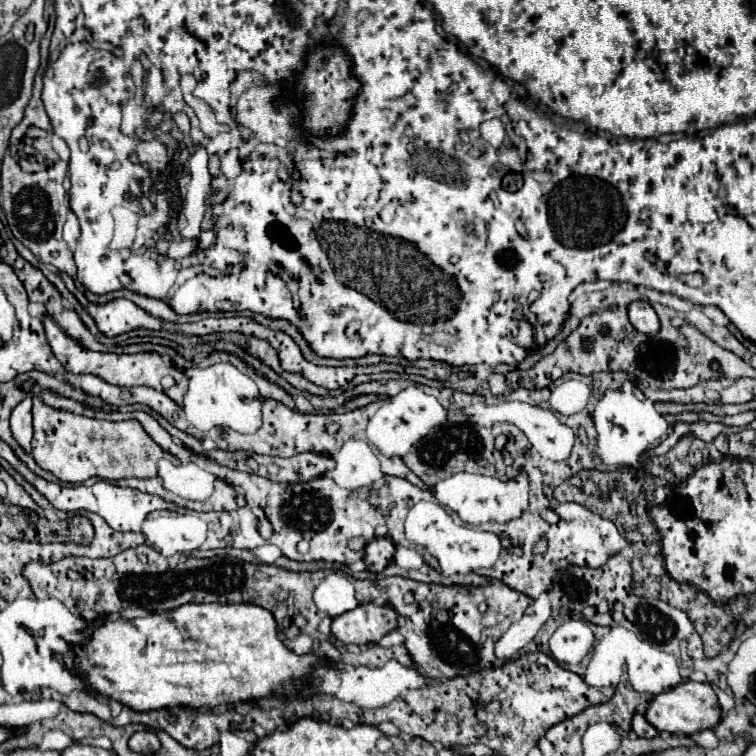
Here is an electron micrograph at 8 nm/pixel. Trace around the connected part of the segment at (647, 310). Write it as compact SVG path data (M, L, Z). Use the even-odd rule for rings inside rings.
M646 300L630 302L628 318L630 318L630 324L644 334L654 334L660 328L660 320L658 320L654 308Z

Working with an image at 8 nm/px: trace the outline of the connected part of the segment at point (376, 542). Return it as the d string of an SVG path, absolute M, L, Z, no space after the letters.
M384 536L384 538L374 538L368 546L366 546L366 564L368 564L368 570L372 572L384 572L384 568L392 562L394 558L394 552L396 552L396 546L394 542Z

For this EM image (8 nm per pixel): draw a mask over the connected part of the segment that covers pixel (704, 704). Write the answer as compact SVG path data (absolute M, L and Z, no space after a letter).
M684 680L678 686L654 696L648 704L646 710L646 720L656 728L656 730L666 730L672 734L692 734L696 730L704 730L704 728L714 728L714 724L718 724L720 720L720 706L718 706L718 698L712 690L712 686L708 682L692 682L692 680Z

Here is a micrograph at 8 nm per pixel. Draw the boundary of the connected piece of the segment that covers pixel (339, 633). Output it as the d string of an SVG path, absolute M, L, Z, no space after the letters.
M372 602L358 604L354 610L348 610L332 620L332 634L344 646L348 644L376 644L384 634L396 628L396 610L392 606L376 606Z

